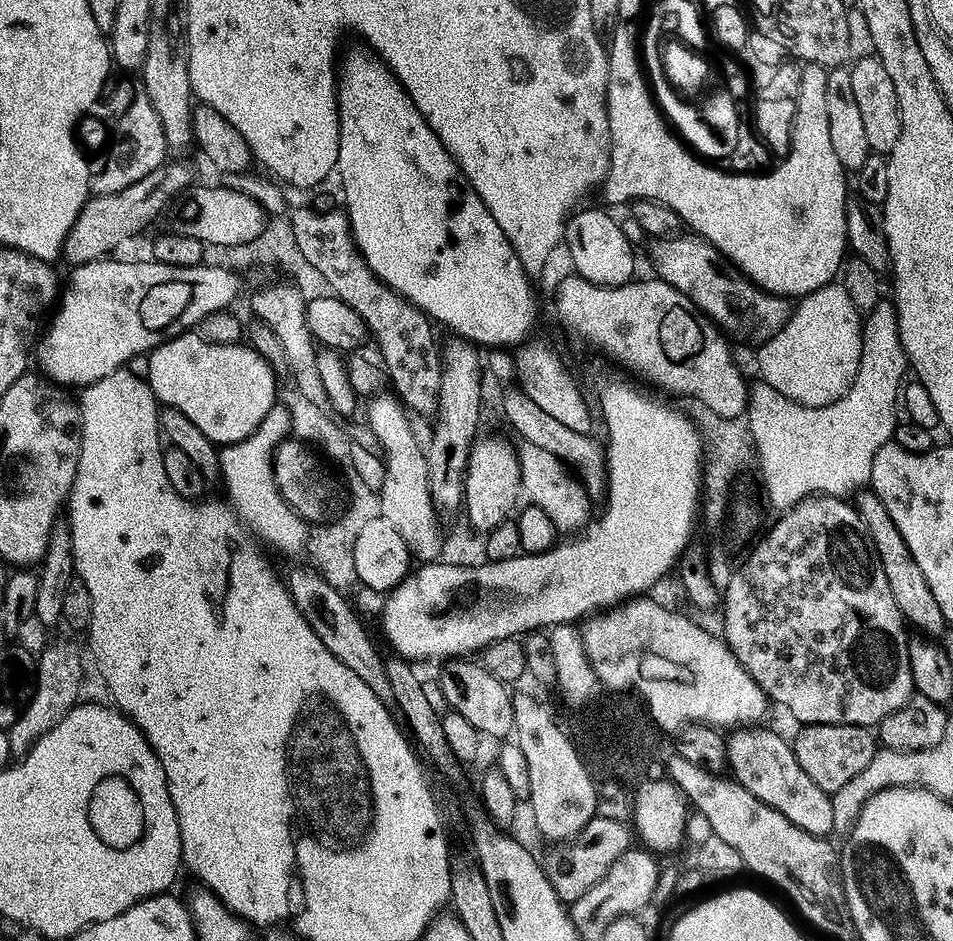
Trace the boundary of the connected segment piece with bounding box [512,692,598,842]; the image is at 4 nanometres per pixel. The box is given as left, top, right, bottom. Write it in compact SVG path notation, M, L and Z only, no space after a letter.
M518 692L513 695L512 718L514 741L522 750L522 756L524 756L530 770L530 790L526 797L526 803L532 807L536 828L546 839L552 840L548 842L571 842L580 835L585 824L589 824L597 815L597 785L584 768L584 763L579 758L571 737L565 731L564 733L561 732L553 718L548 716L546 707L536 700L520 695Z

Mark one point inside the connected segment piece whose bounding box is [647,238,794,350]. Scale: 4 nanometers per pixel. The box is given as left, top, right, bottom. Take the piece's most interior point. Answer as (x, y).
(746, 314)

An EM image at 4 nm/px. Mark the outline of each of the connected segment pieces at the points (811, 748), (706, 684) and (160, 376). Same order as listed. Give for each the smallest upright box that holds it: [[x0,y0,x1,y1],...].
[[791,724,878,794],[583,598,768,733],[146,332,277,446]]

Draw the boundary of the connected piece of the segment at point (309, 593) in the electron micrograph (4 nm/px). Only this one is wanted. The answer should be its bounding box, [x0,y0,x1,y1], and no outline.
[286,568,395,705]

